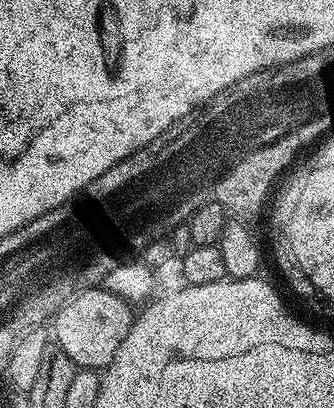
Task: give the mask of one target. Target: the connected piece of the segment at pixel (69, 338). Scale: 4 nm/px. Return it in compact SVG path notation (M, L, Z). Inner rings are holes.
M91 286L86 290L79 292L72 297L60 310L54 314L55 332L53 328L53 340L59 349L65 354L69 354L69 358L73 358L76 369L93 368L102 370L106 368L109 362L113 362L113 354L117 354L117 350L121 346L121 342L125 342L125 334L129 334L131 329L131 321L133 319L132 305L124 301L115 293L108 292L102 286Z

